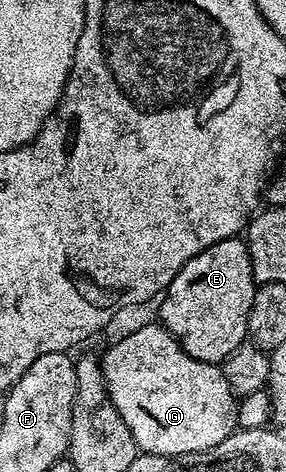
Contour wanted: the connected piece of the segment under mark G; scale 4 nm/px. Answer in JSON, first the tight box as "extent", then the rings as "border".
{"extent":[101,321,237,455],"border":[[[152,321],[152,323],[145,324],[144,327],[137,328],[136,331],[129,332],[128,335],[121,336],[104,355],[101,355],[101,362],[103,364],[107,395],[113,401],[117,413],[121,413],[121,421],[125,421],[125,425],[129,425],[129,429],[133,433],[135,446],[140,452],[149,455],[188,455],[189,453],[204,451],[205,449],[213,449],[213,445],[221,445],[221,441],[225,441],[225,437],[229,437],[236,431],[237,396],[231,391],[229,382],[225,379],[222,366],[213,363],[202,363],[193,357],[189,357],[189,353],[185,353],[185,349],[181,349],[178,341],[158,322]]]}

